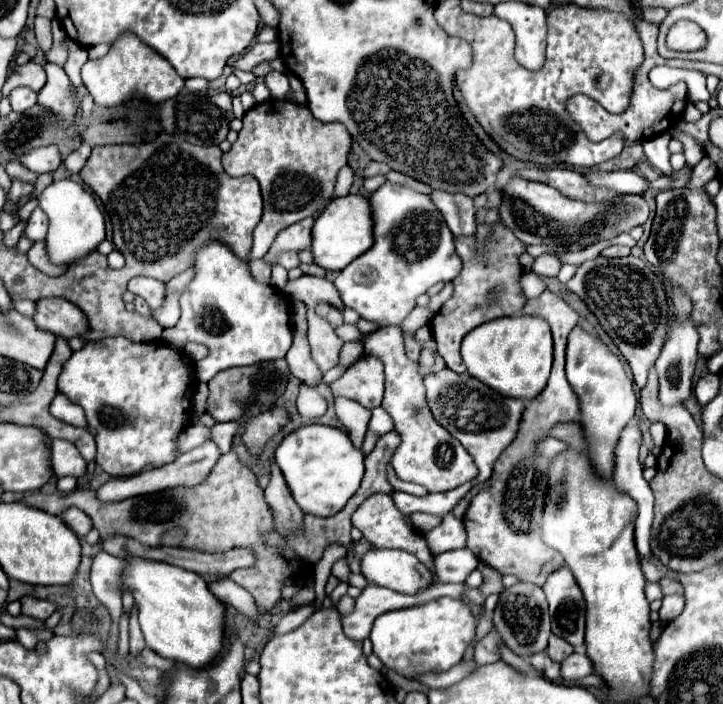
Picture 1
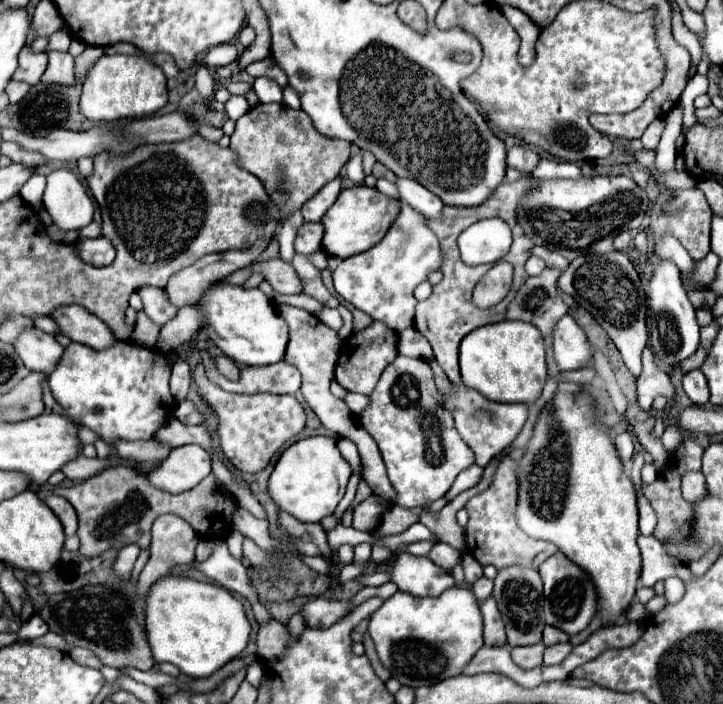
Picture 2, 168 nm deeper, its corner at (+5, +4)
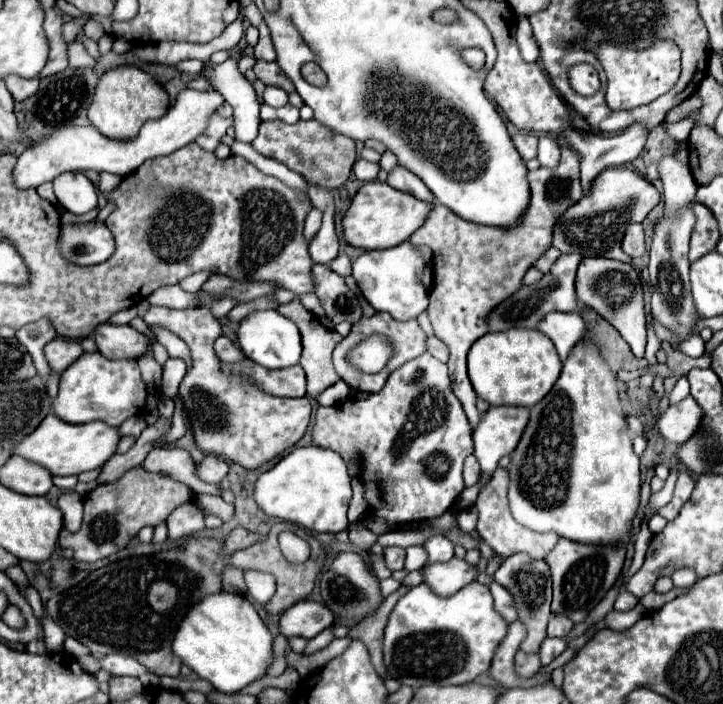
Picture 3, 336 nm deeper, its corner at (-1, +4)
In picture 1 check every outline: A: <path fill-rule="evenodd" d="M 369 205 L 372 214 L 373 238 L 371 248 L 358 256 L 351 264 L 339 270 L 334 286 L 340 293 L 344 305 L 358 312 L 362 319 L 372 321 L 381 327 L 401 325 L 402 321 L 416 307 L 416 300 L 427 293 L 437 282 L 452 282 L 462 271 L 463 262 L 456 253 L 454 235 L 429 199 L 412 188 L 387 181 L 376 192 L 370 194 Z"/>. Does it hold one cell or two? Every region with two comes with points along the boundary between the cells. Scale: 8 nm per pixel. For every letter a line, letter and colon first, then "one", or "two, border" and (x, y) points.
A: one

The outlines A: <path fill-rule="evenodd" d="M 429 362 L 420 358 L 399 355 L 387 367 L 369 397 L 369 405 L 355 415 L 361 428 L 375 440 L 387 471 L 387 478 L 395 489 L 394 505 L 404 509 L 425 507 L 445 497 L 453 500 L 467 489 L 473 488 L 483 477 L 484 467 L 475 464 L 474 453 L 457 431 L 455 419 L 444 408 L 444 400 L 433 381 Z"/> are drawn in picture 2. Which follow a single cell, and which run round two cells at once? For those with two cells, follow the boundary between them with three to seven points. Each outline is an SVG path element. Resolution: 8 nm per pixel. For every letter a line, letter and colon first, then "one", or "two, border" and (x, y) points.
A: two, border (474, 463), (465, 467), (454, 478), (450, 487), (445, 492), (445, 496)

